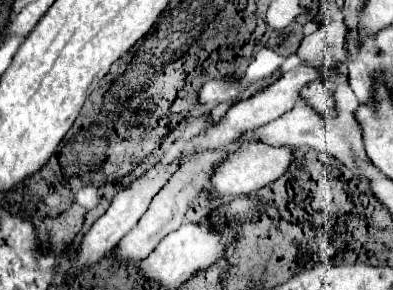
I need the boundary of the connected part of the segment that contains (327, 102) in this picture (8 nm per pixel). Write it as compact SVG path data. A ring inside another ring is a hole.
M326 78L324 80L314 80L314 84L308 84L304 86L304 92L302 92L302 98L306 104L314 106L316 110L322 112L322 116L332 116L334 112L334 96L328 92L328 86L326 86Z

